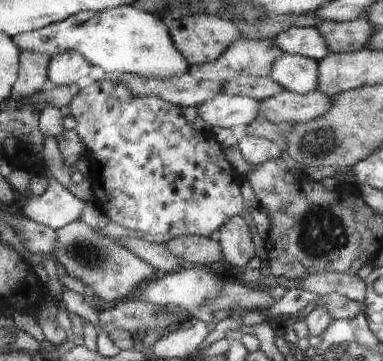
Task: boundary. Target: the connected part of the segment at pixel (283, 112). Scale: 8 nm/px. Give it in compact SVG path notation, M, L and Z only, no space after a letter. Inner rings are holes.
M283 90L259 102L259 113L273 123L298 124L323 117L334 106L334 98L313 90L306 94Z

